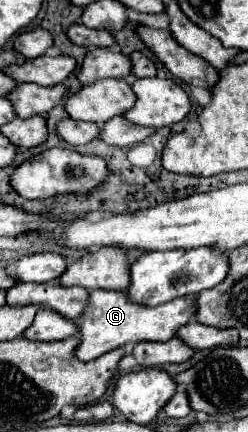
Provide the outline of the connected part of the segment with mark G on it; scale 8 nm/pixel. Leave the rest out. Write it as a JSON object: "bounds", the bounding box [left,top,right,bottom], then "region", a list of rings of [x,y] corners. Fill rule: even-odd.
{"bounds":[76,289,196,361],"region":[[[94,289],[90,291],[88,311],[84,311],[80,319],[76,319],[76,323],[80,325],[80,339],[82,339],[80,347],[76,349],[76,357],[80,361],[92,361],[126,343],[172,339],[176,331],[186,323],[190,323],[194,317],[196,317],[196,301],[190,297],[178,297],[158,307],[148,307],[130,301],[126,291]]]}

